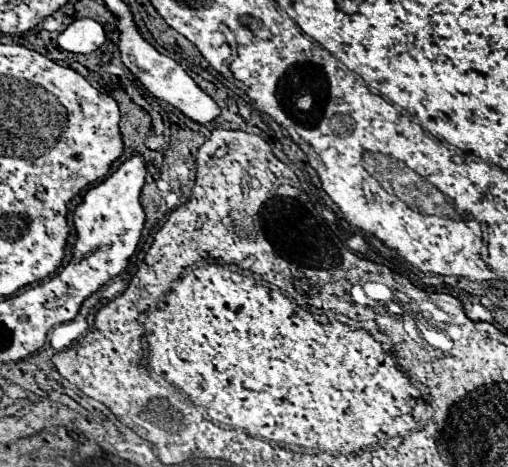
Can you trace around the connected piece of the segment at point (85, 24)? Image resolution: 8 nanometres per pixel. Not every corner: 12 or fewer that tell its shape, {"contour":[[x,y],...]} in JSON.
{"contour":[[78,18],[58,36],[66,52],[86,54],[106,32],[92,18]]}

